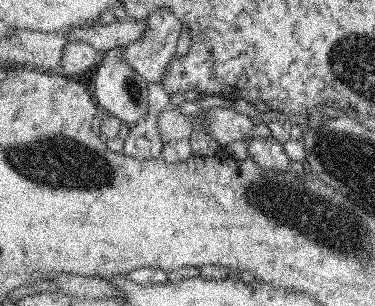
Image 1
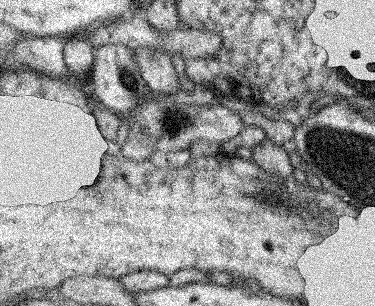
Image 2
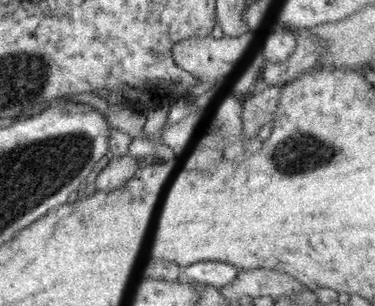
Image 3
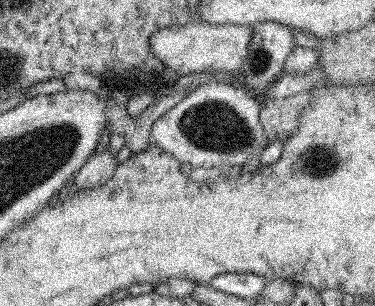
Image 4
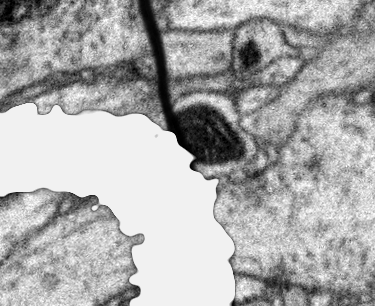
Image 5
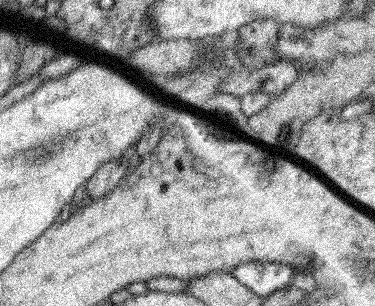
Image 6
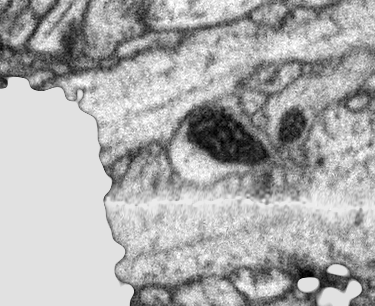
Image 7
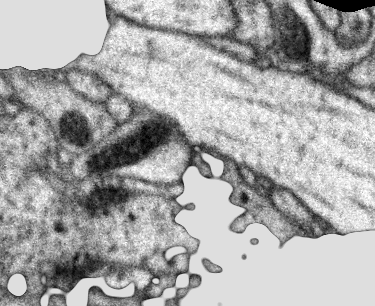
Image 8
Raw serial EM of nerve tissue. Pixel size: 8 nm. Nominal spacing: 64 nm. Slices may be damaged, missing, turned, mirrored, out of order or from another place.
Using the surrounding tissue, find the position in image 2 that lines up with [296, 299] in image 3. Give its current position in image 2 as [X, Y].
[68, 304]

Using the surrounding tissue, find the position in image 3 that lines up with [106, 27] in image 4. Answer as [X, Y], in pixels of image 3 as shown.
[126, 37]

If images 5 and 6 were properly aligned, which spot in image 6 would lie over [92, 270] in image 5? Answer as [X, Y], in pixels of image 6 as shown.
[89, 270]

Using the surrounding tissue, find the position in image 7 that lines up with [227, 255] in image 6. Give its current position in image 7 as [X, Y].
[222, 263]

